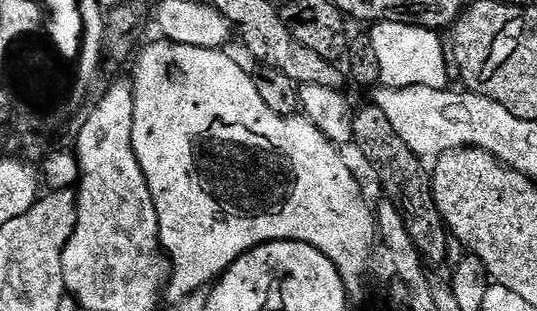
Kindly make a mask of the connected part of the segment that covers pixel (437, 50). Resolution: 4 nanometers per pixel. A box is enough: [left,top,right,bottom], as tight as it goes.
[369,22,449,90]

